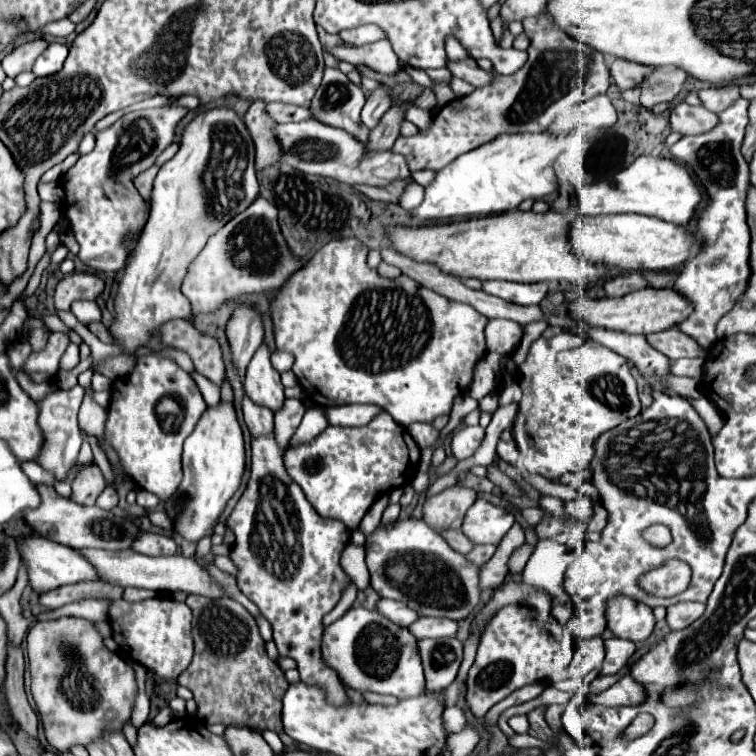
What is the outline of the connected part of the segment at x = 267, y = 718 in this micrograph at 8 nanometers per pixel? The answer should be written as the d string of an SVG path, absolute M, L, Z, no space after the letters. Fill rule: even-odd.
M189 595L187 605L193 611L191 633L195 655L177 681L193 691L199 707L197 717L205 723L221 723L225 727L241 725L257 729L257 733L265 729L281 733L281 699L289 683L279 665L267 655L265 641L251 613L241 603L227 597L209 599Z

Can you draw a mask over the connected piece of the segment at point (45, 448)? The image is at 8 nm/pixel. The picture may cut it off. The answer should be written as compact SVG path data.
M77 385L69 391L51 391L47 393L41 401L37 401L39 407L39 427L43 431L43 445L41 445L41 453L37 455L37 463L43 469L49 469L49 473L53 473L53 477L57 477L57 481L65 481L69 471L75 467L77 463L77 453L81 447L81 433L79 433L79 425L77 425L77 413L83 401L83 389Z

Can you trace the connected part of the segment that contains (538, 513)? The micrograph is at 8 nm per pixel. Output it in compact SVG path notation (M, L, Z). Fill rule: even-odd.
M533 507L533 509L519 509L519 513L521 513L523 519L529 521L531 525L537 525L537 523L545 517L545 511L543 511L543 509L535 509L535 507Z

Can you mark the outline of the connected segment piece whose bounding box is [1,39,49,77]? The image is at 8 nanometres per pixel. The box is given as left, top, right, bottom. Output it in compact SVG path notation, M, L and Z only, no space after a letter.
M33 39L29 43L11 49L1 61L7 77L17 77L23 71L31 71L35 59L47 49L47 45L49 45L47 39Z

